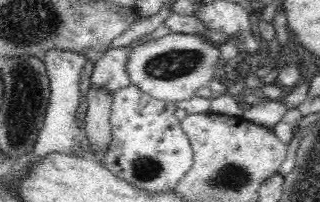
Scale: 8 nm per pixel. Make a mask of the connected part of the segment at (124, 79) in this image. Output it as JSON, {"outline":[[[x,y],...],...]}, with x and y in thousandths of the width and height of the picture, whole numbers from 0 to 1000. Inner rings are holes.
{"outline":[[[378,228],[344,243],[338,262],[297,312],[281,381],[284,426],[334,436],[334,455],[353,480],[356,460],[409,411],[397,371],[397,302],[419,252],[416,228]]]}

